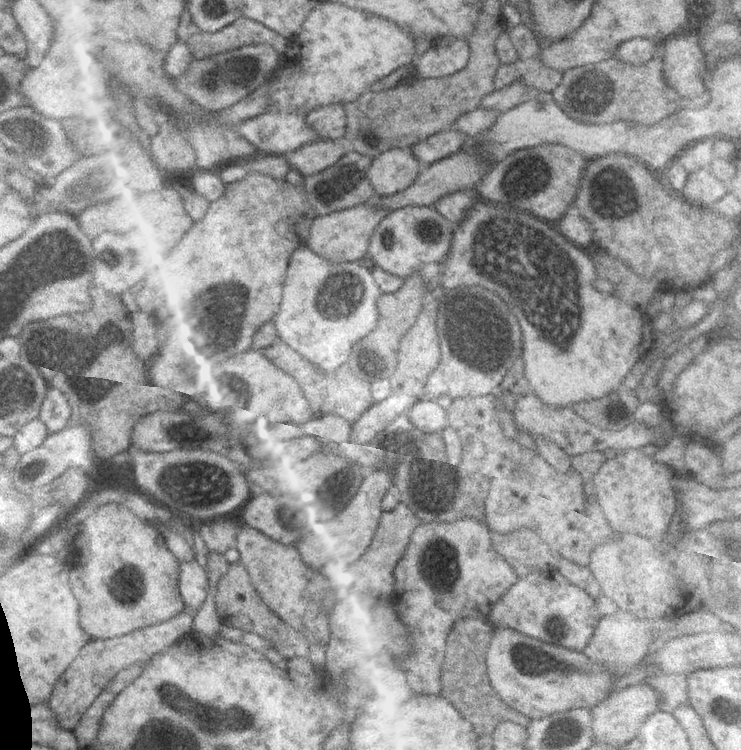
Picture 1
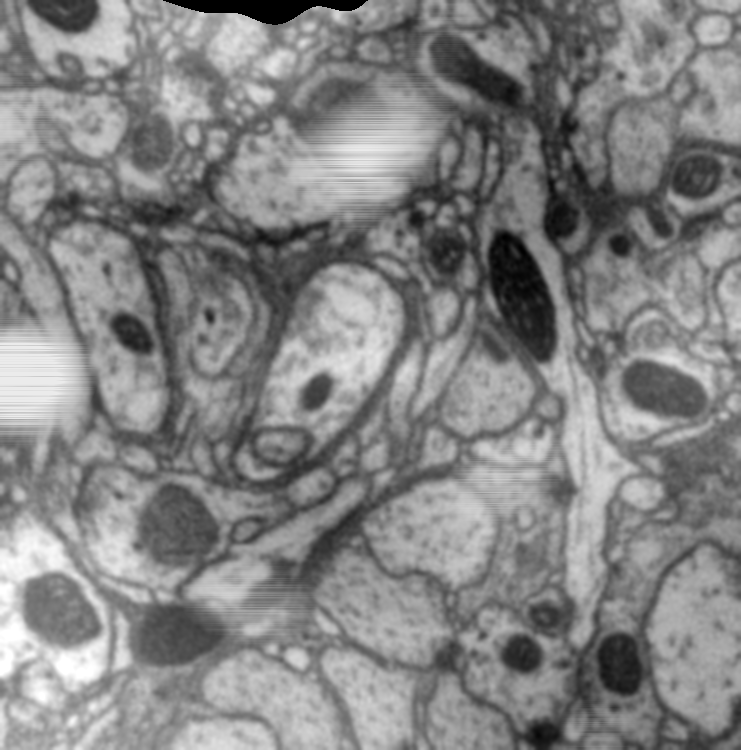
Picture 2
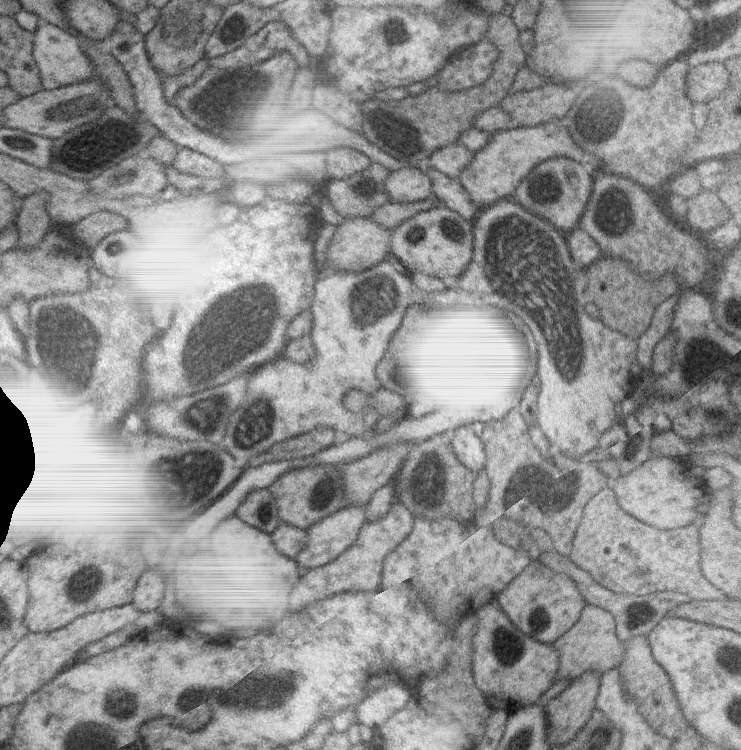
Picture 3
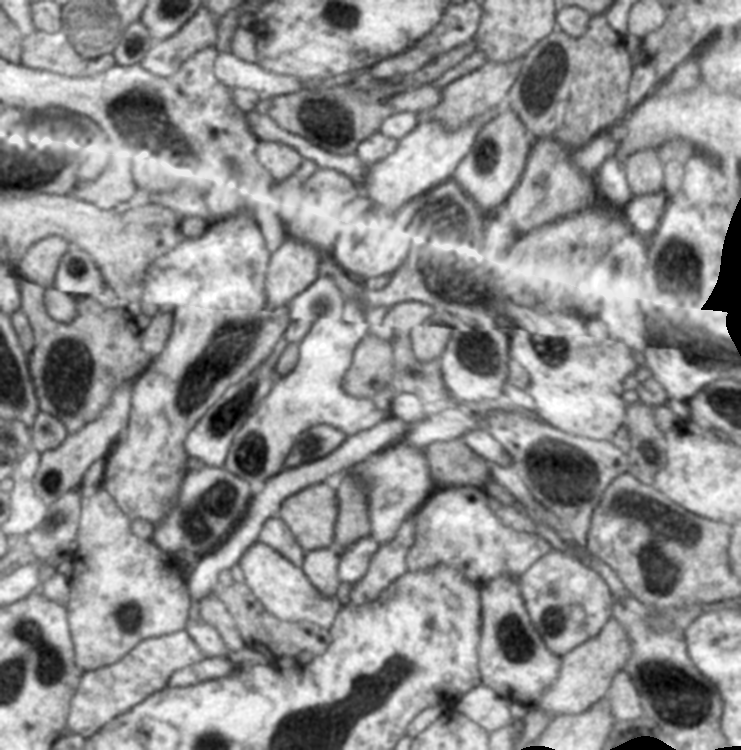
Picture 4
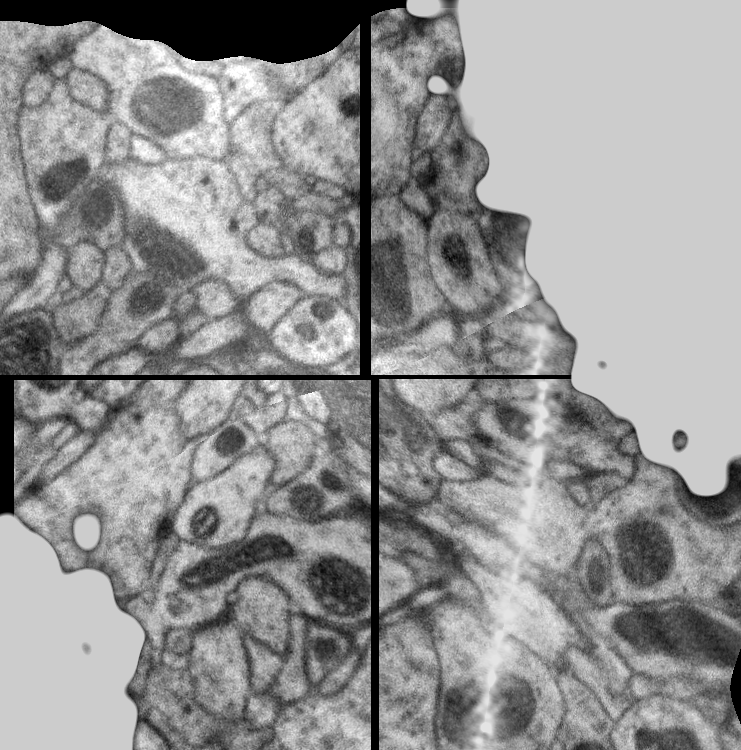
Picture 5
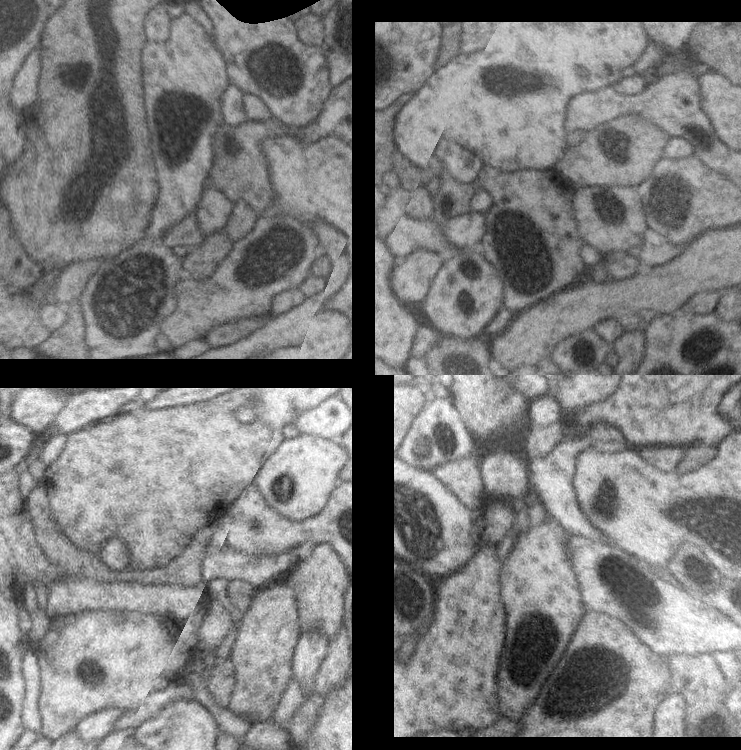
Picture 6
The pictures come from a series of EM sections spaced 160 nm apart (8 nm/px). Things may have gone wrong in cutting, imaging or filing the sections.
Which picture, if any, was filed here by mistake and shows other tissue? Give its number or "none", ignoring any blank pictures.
2

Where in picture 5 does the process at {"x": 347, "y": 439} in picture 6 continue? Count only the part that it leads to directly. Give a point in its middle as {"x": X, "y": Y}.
{"x": 291, "y": 442}

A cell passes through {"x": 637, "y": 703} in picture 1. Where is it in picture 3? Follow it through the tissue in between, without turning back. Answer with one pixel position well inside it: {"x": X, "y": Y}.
{"x": 570, "y": 713}

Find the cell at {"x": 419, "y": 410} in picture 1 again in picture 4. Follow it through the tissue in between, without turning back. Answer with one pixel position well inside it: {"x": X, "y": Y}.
{"x": 488, "y": 446}

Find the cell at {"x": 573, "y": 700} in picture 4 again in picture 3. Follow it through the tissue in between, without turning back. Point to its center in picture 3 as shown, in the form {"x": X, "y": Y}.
{"x": 589, "y": 644}

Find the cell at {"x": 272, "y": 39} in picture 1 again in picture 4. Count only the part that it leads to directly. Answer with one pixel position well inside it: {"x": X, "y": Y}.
{"x": 164, "y": 59}

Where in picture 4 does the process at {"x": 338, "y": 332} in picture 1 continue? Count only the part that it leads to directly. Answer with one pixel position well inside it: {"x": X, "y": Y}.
{"x": 310, "y": 395}

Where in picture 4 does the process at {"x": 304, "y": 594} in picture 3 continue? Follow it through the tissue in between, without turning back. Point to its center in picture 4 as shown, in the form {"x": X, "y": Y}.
{"x": 390, "y": 563}

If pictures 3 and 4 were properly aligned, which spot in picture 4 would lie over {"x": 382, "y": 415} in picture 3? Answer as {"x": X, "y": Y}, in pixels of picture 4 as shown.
{"x": 366, "y": 418}

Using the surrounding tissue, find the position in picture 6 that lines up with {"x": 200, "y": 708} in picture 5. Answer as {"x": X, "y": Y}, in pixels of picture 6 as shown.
{"x": 245, "y": 663}

